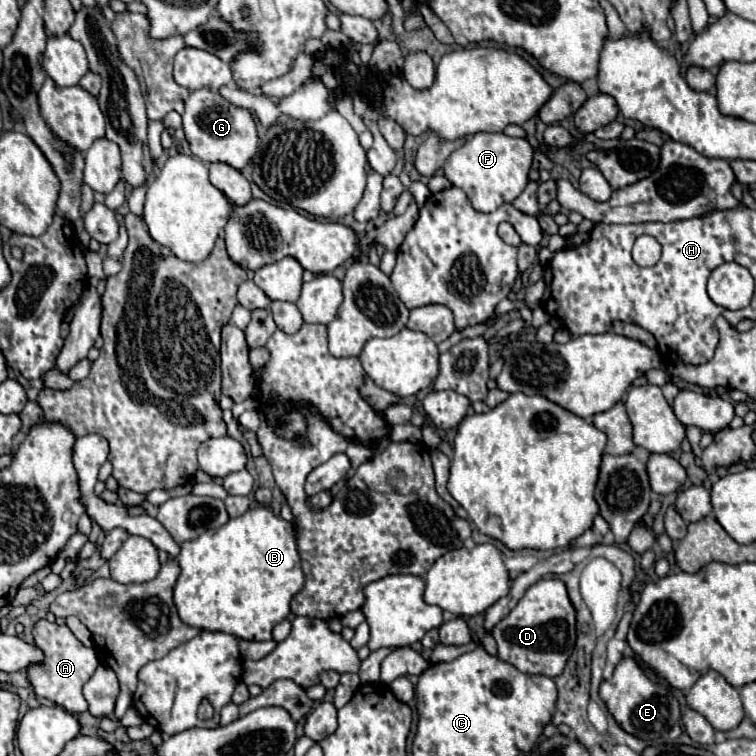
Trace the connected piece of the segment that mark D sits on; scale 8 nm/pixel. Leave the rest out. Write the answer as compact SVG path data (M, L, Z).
M541 578L523 594L511 614L491 628L491 634L499 648L497 656L503 662L513 664L527 674L545 674L549 678L559 676L577 638L575 610L569 602L565 584L559 578Z

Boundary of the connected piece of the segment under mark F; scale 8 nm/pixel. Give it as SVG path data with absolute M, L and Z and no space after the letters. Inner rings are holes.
M477 132L473 134L459 150L455 150L449 160L443 166L443 176L451 182L451 186L461 188L467 196L469 202L473 204L475 210L479 212L495 212L501 204L513 202L527 186L529 170L533 162L533 148L525 138L511 138L507 134L489 134L489 132Z

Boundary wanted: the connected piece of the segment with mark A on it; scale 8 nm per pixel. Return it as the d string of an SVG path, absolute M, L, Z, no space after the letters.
M37 620L33 628L33 638L35 646L41 648L45 654L43 664L31 664L27 668L27 680L31 682L35 696L51 700L59 706L63 706L71 714L79 714L87 710L87 700L83 698L83 684L93 676L95 668L99 666L99 658L93 648L83 646L75 634L63 624L47 622L47 620Z

